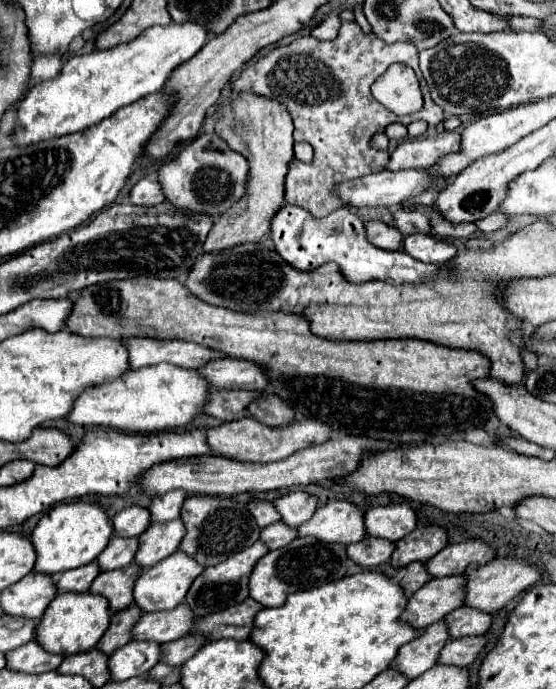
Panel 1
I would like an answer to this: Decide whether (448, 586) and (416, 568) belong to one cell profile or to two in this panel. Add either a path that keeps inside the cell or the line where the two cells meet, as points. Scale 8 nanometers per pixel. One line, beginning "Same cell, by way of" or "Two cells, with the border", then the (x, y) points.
Two cells, with the border (409, 597), (413, 596), (419, 589), (421, 589), (421, 587), (423, 587), (423, 585), (426, 585), (432, 578)

